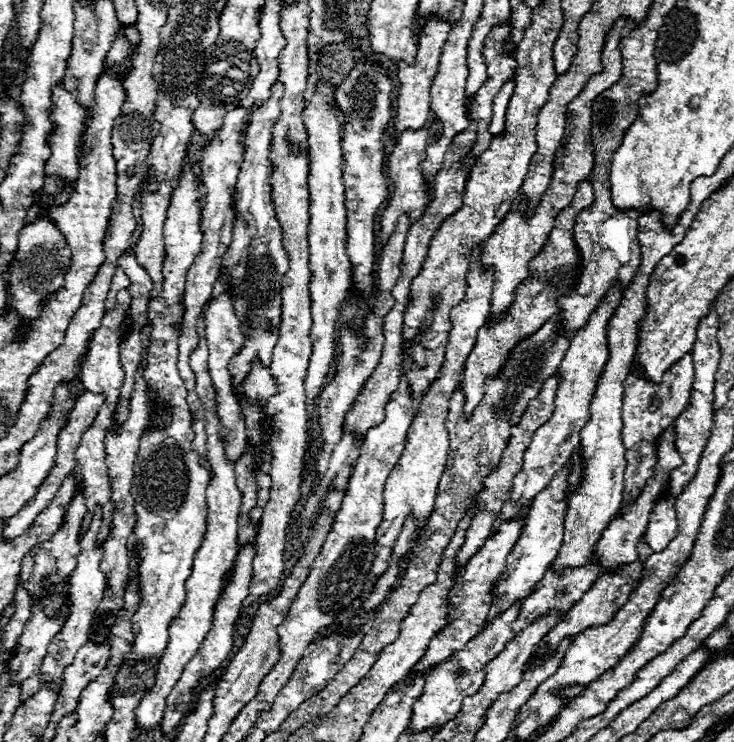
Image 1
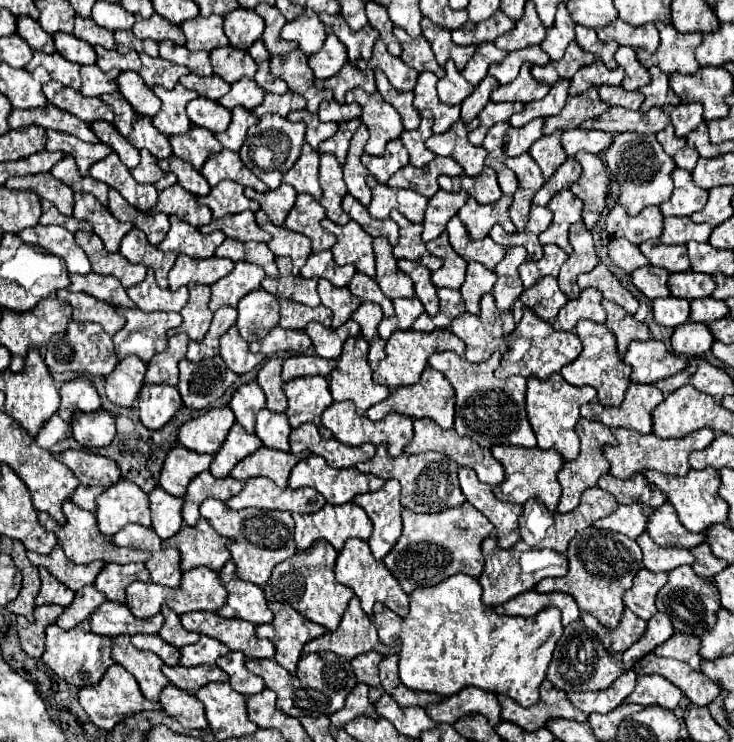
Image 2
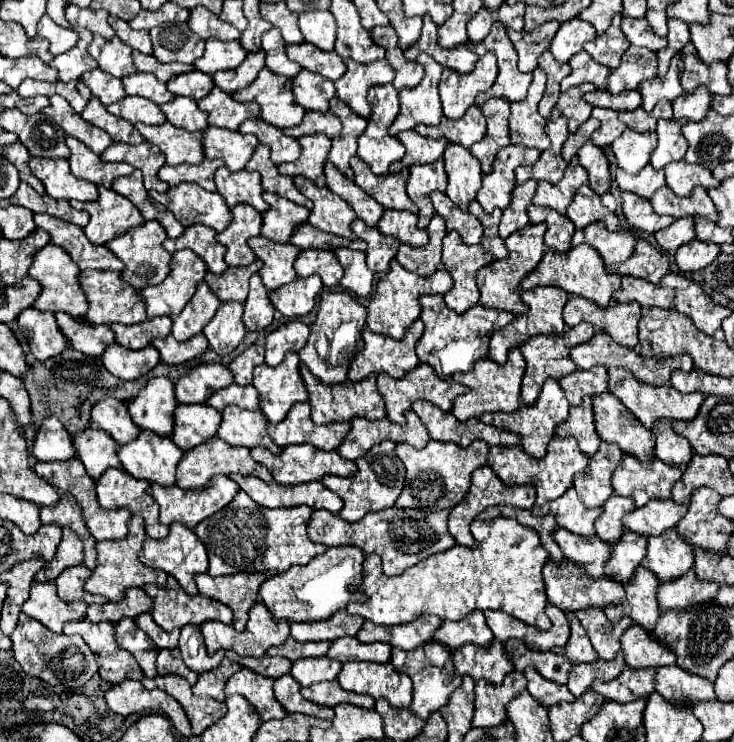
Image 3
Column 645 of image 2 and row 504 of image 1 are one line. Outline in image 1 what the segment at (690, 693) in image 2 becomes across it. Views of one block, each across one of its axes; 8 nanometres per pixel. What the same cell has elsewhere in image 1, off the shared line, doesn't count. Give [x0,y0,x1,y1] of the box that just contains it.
[644,494,676,552]

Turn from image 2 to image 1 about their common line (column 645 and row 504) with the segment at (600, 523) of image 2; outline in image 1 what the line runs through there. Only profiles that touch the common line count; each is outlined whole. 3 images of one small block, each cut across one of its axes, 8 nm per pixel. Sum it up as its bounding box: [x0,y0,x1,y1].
[490,288,620,536]

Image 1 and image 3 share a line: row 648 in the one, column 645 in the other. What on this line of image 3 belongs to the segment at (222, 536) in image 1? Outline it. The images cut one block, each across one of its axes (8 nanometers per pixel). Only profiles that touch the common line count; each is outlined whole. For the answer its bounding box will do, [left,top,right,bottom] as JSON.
[616,164,666,198]

